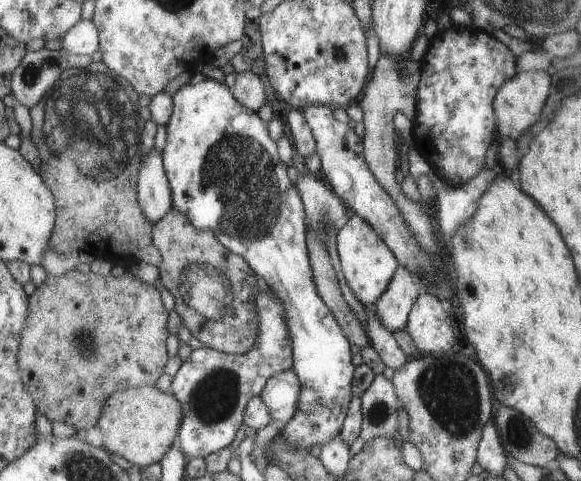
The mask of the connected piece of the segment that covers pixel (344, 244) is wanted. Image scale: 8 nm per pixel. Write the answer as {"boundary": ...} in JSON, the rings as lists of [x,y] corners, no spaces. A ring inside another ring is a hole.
{"boundary":[[[351,214],[350,220],[337,233],[336,245],[345,280],[356,299],[363,305],[375,304],[400,266],[396,253],[367,220],[357,214]]]}

